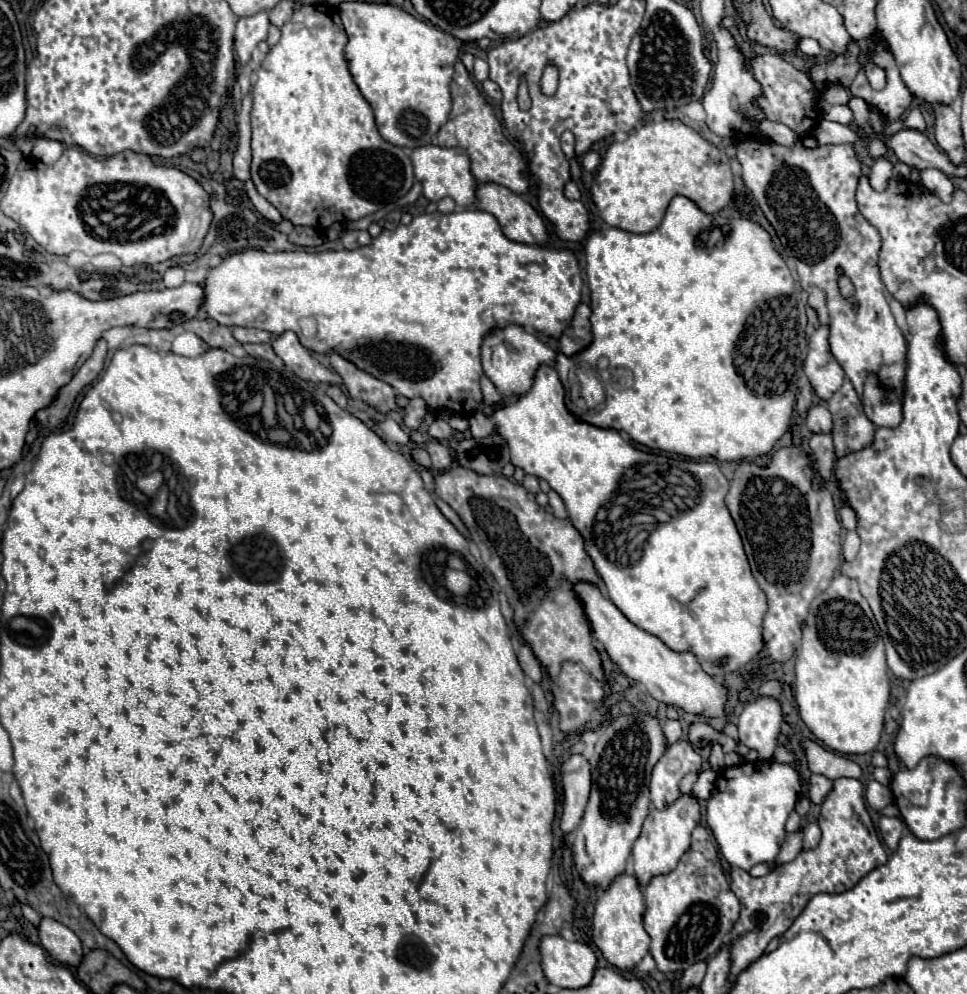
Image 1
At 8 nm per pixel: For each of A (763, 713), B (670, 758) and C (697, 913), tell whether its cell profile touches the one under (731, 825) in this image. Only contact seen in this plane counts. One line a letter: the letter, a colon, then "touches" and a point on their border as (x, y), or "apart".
A: touches (765, 760)
B: apart
C: touches (713, 840)

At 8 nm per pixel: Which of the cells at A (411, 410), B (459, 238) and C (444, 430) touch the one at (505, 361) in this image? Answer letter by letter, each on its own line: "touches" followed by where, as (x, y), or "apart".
A: apart
B: touches (501, 326)
C: apart

